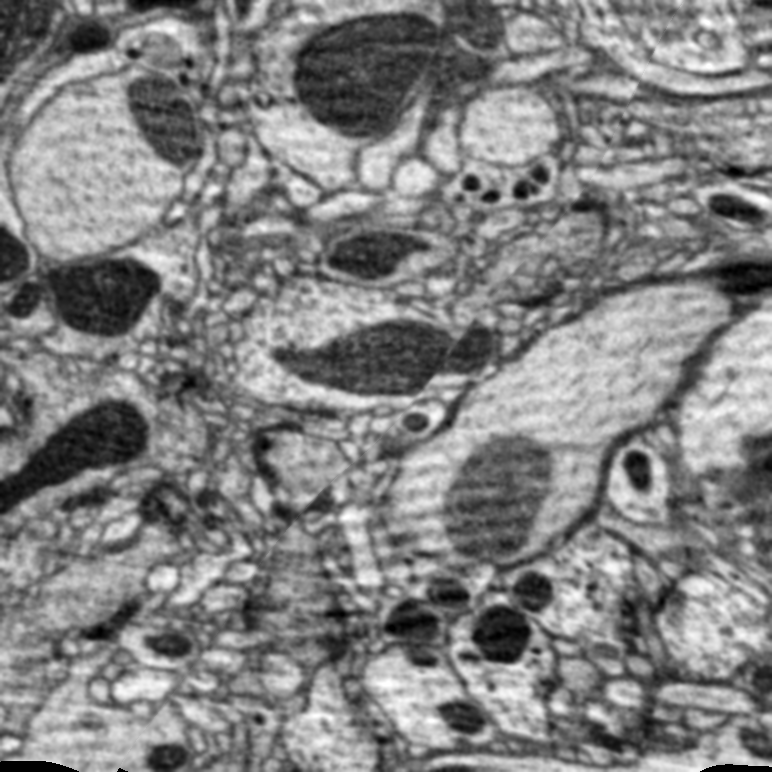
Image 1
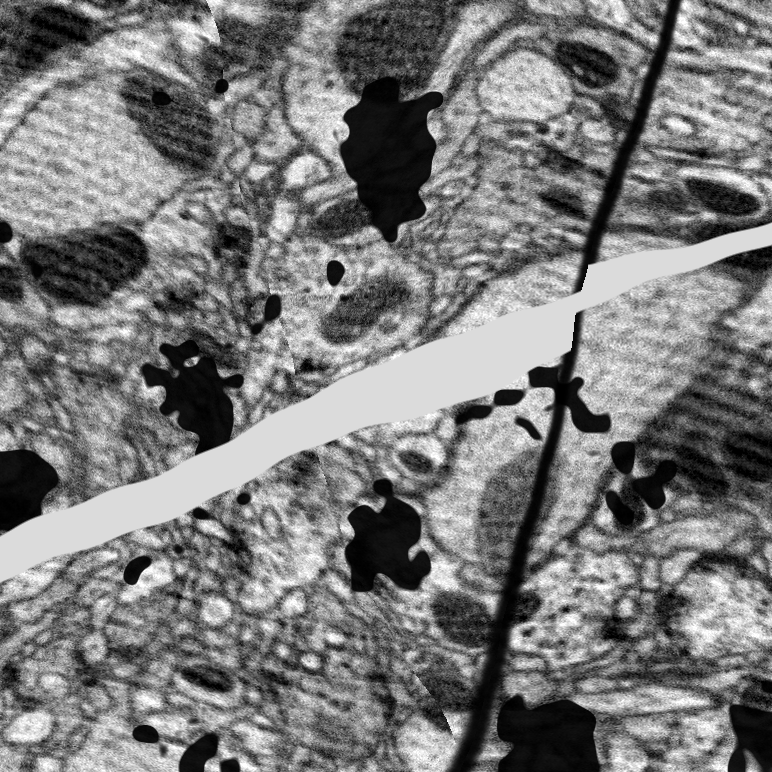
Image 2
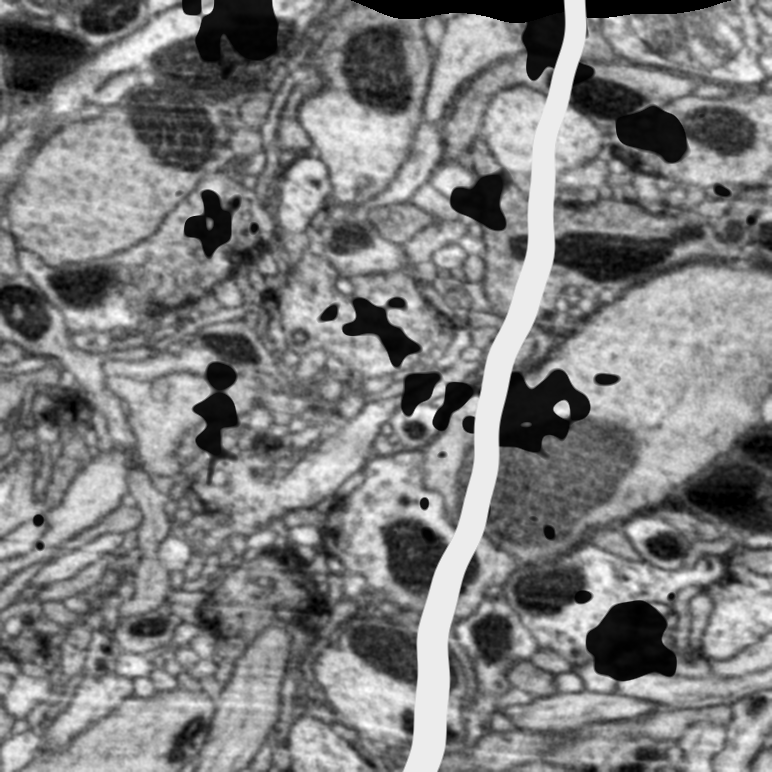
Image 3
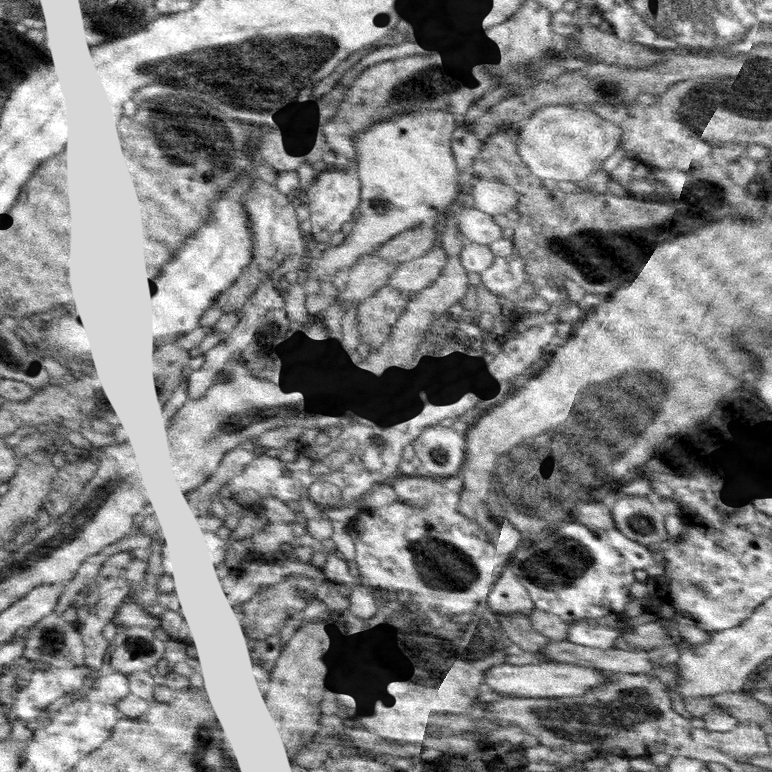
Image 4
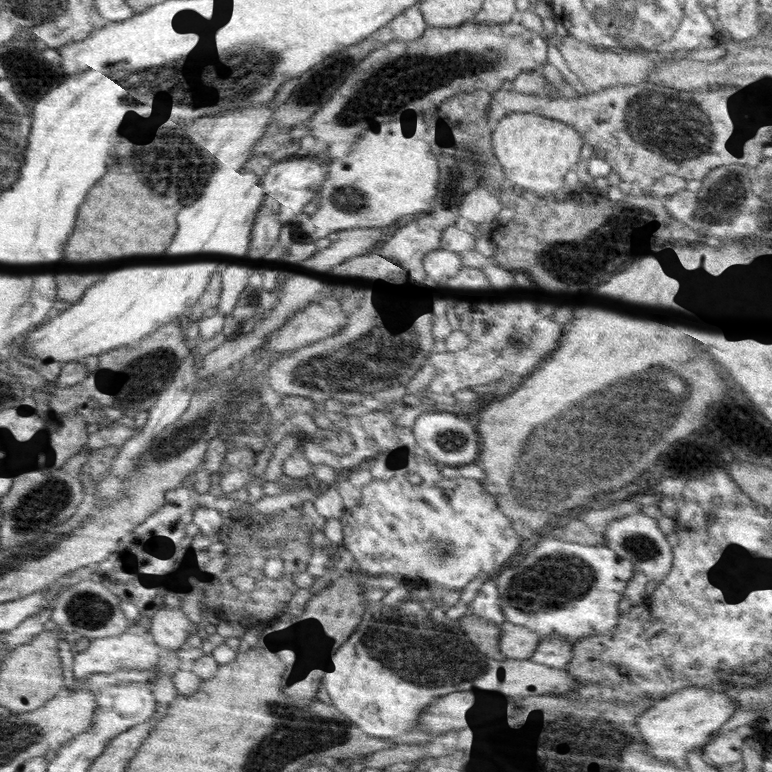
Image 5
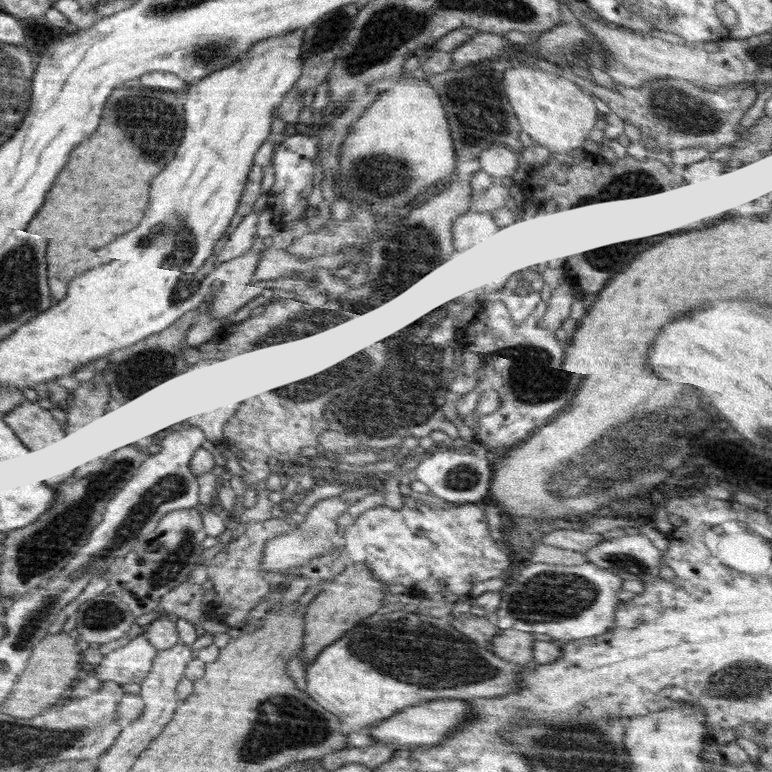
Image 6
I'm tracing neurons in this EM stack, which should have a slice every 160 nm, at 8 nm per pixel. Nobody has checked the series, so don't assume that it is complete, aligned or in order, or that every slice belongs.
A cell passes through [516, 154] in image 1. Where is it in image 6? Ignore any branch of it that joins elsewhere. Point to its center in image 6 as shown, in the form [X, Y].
[550, 109]

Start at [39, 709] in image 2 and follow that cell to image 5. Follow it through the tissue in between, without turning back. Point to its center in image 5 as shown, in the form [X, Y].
[135, 650]

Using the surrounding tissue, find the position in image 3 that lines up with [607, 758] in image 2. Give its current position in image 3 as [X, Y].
[617, 759]

